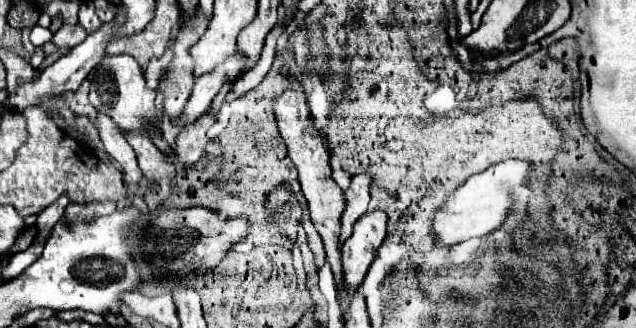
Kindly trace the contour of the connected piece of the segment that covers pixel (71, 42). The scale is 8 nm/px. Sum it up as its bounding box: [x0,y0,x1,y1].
[52,24,86,50]

